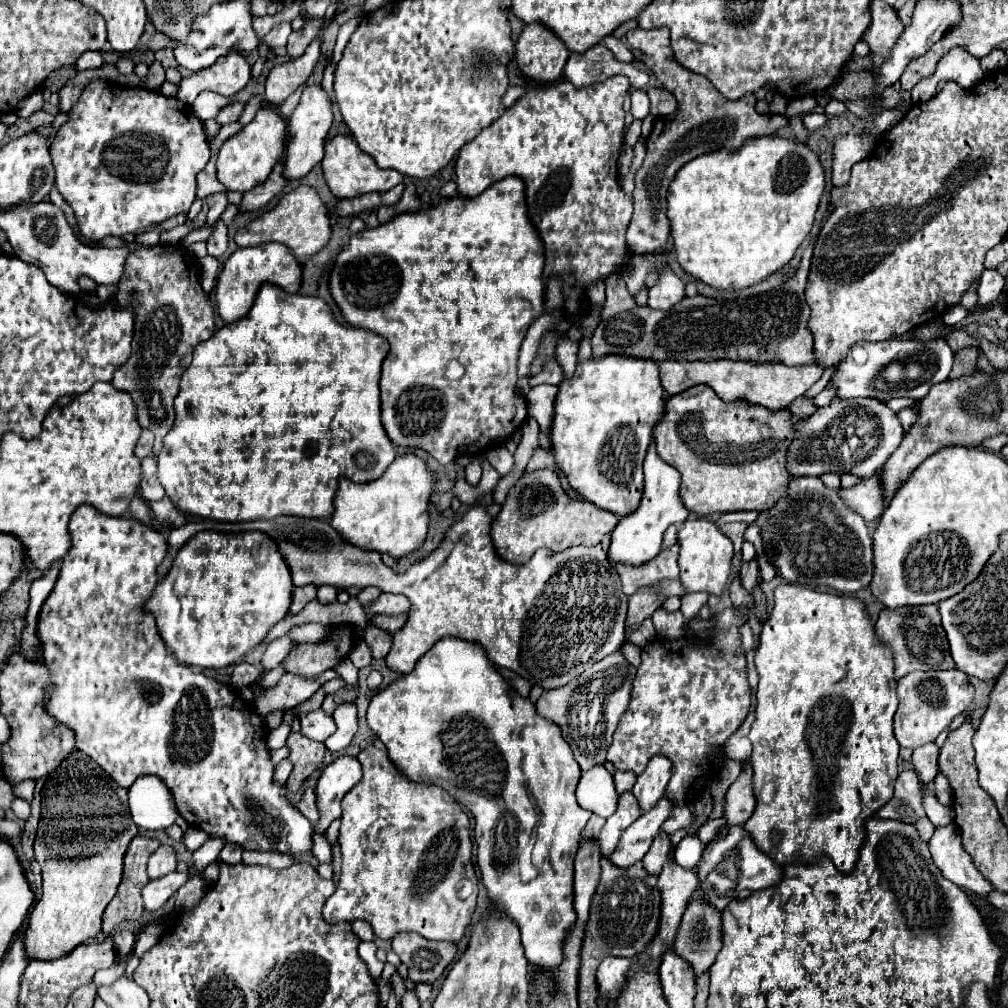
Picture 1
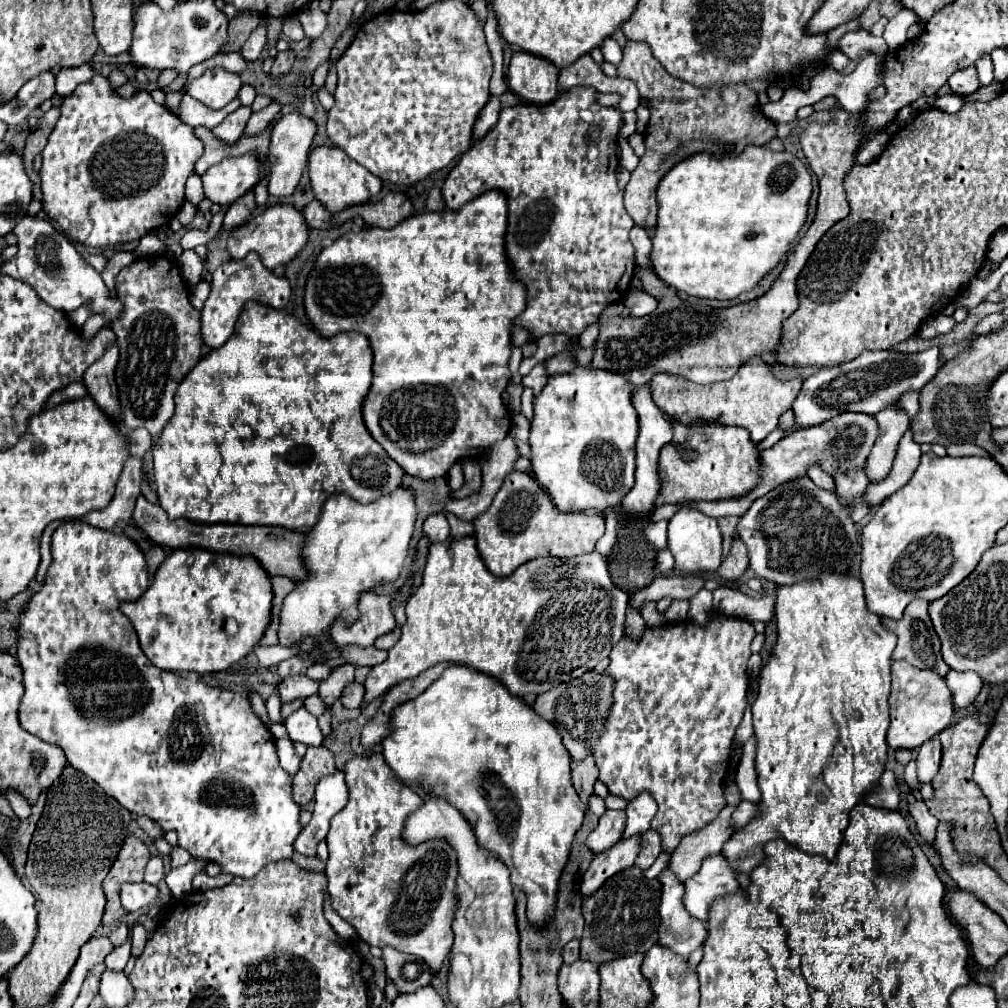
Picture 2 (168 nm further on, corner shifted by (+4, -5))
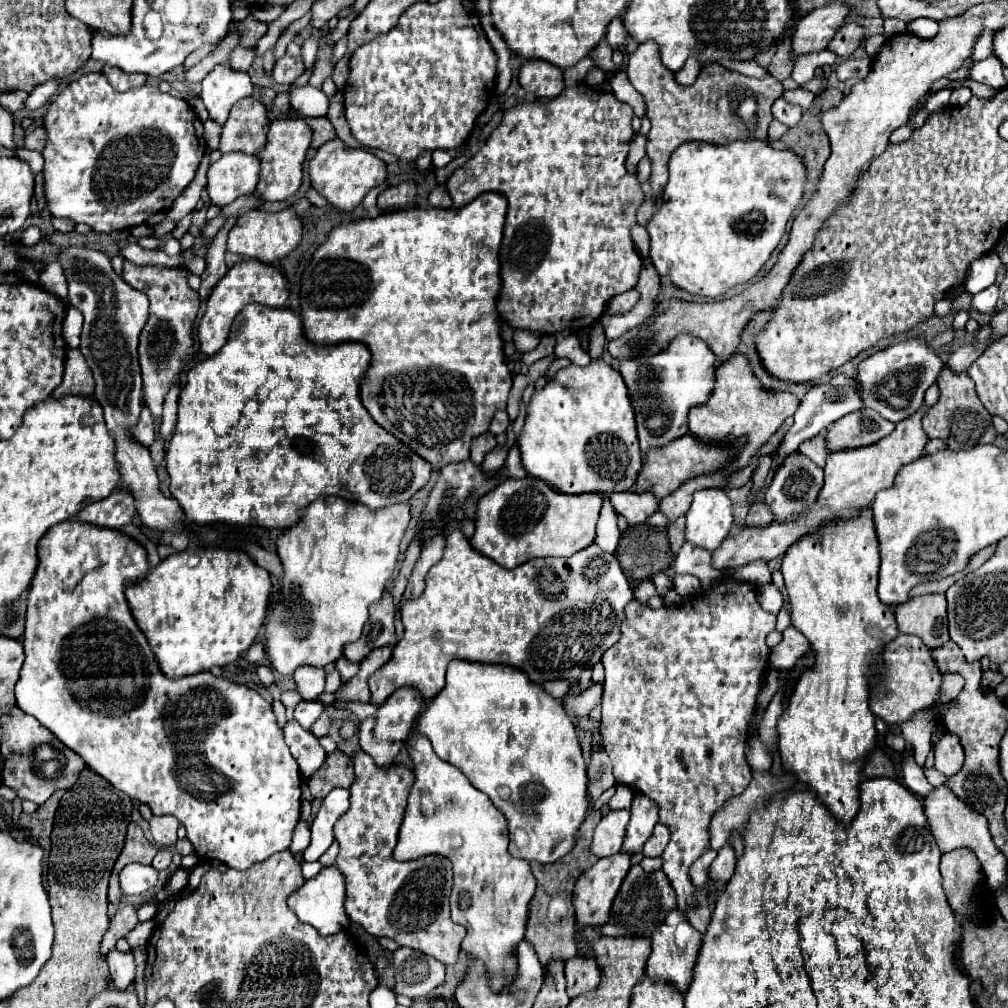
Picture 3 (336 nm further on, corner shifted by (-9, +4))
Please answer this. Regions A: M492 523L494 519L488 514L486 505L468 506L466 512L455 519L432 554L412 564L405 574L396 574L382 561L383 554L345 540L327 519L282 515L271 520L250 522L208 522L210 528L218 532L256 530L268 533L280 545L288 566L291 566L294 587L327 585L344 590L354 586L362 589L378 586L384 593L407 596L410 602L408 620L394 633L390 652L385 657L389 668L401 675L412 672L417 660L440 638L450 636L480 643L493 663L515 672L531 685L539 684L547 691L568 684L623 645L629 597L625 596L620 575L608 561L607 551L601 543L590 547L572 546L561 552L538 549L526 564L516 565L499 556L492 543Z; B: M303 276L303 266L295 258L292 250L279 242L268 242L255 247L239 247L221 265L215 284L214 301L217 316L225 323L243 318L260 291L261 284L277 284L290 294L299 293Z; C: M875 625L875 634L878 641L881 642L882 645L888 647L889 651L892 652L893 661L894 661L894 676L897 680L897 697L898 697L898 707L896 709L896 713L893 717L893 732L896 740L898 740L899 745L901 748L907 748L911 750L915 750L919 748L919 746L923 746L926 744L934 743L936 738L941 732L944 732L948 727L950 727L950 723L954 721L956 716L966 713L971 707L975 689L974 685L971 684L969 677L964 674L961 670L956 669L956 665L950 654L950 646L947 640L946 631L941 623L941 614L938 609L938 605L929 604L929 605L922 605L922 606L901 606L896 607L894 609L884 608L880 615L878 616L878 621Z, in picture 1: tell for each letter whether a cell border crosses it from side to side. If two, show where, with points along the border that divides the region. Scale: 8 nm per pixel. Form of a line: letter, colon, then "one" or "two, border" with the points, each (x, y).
A: one
B: one
C: two, border (955, 669), (910, 671), (897, 681)

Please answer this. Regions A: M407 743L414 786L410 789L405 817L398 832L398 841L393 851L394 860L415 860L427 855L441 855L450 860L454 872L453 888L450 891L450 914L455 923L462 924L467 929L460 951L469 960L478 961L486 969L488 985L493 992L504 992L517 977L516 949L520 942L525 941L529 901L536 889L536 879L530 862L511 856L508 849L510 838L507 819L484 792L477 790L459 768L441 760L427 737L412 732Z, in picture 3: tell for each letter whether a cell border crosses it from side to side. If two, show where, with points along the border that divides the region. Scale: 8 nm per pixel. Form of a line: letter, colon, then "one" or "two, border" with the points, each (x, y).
A: one

